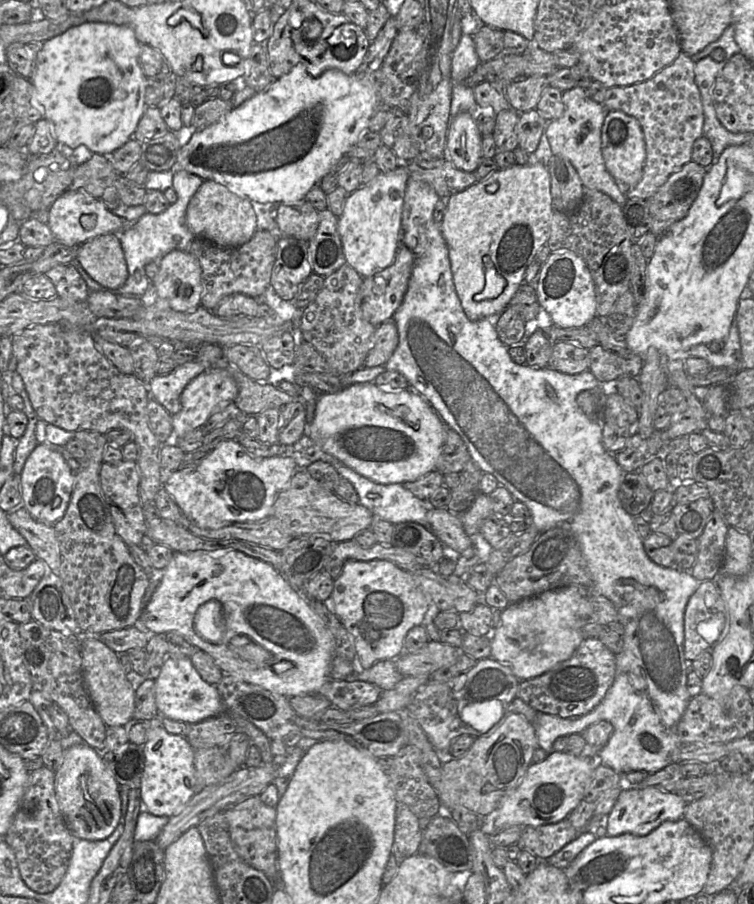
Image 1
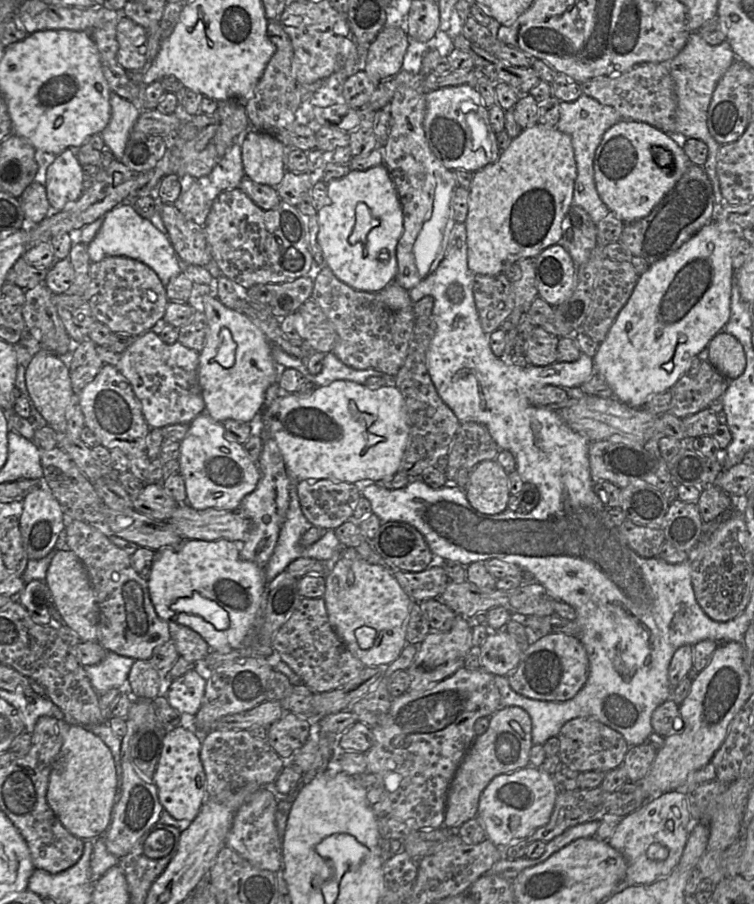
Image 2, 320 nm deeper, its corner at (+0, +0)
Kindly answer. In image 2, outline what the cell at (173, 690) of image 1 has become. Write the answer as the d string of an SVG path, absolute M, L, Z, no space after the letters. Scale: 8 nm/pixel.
M189 670L171 682L166 697L171 707L182 713L183 719L192 720L202 704L205 686L206 679Z

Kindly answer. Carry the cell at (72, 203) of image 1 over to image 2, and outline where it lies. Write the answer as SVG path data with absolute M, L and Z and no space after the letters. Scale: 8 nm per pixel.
M67 149L56 156L45 173L47 199L52 212L61 212L84 192L85 174L76 153Z

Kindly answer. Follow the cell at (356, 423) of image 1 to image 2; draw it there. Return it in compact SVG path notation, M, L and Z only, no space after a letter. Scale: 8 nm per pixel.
M335 380L327 386L317 387L308 397L282 391L282 395L261 413L264 432L275 440L283 456L288 478L292 474L298 482L329 479L359 485L376 483L398 472L408 439L405 402L392 382L372 389L349 380Z

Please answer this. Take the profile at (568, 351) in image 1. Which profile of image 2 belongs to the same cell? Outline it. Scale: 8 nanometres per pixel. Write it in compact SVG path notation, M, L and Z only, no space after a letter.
M536 326L526 338L525 357L530 365L546 366L557 361L559 337Z

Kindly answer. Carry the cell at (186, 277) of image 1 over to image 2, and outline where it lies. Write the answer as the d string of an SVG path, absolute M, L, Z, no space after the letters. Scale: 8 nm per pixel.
M205 294L202 297L202 302L196 305L200 306L200 309L205 313L208 320L207 341L203 350L199 353L200 357L199 357L199 366L198 366L198 383L201 388L202 397L205 403L204 412L207 413L212 420L219 423L223 423L225 420L228 419L249 423L252 421L255 415L262 410L266 390L272 384L278 383L280 367L273 359L272 351L271 351L272 344L267 339L265 334L251 321L251 319L248 316L246 316L245 314L239 311L226 307L215 296L212 296L210 294Z

